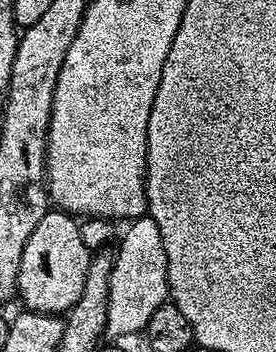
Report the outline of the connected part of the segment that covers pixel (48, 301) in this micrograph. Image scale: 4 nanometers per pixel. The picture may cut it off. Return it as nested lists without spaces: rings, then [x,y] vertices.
[[[50,209],[42,217],[42,221],[38,221],[38,229],[34,229],[34,233],[30,233],[30,241],[26,241],[26,249],[22,249],[22,265],[18,269],[18,285],[16,286],[19,302],[24,302],[23,306],[27,308],[27,310],[37,311],[43,315],[63,316],[76,304],[78,297],[82,297],[82,285],[86,285],[86,269],[88,268],[90,250],[83,244],[79,227],[79,222],[77,222],[73,216],[69,215],[68,212],[59,209]]]

